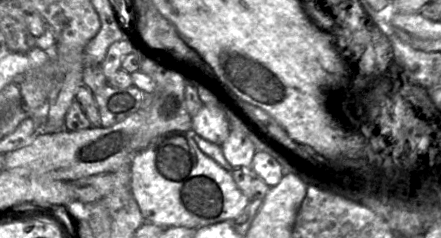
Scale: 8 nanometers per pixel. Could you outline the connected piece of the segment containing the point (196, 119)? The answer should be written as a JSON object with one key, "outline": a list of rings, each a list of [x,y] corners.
{"outline":[[[203,105],[192,117],[192,129],[205,140],[219,146],[222,146],[231,130],[223,110],[213,105]]]}

